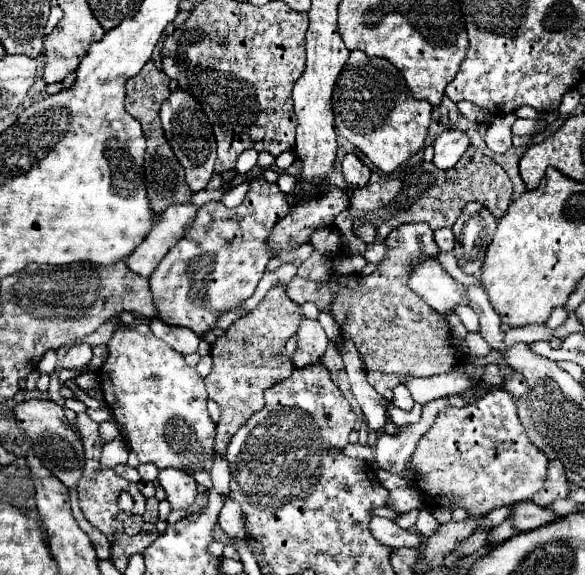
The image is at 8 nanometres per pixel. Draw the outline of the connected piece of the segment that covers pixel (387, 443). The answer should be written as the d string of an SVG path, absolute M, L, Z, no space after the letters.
M454 395L450 399L436 399L436 401L430 401L424 405L424 411L422 411L422 419L418 423L412 423L412 425L402 425L398 435L388 435L388 433L382 433L376 441L376 461L380 463L382 469L388 467L390 473L396 473L396 475L402 475L408 459L412 457L414 449L416 449L416 443L418 439L422 437L422 433L432 427L434 419L436 419L436 411L440 407L444 407L444 403L450 403L450 405L456 405L456 407L464 407L466 403Z

